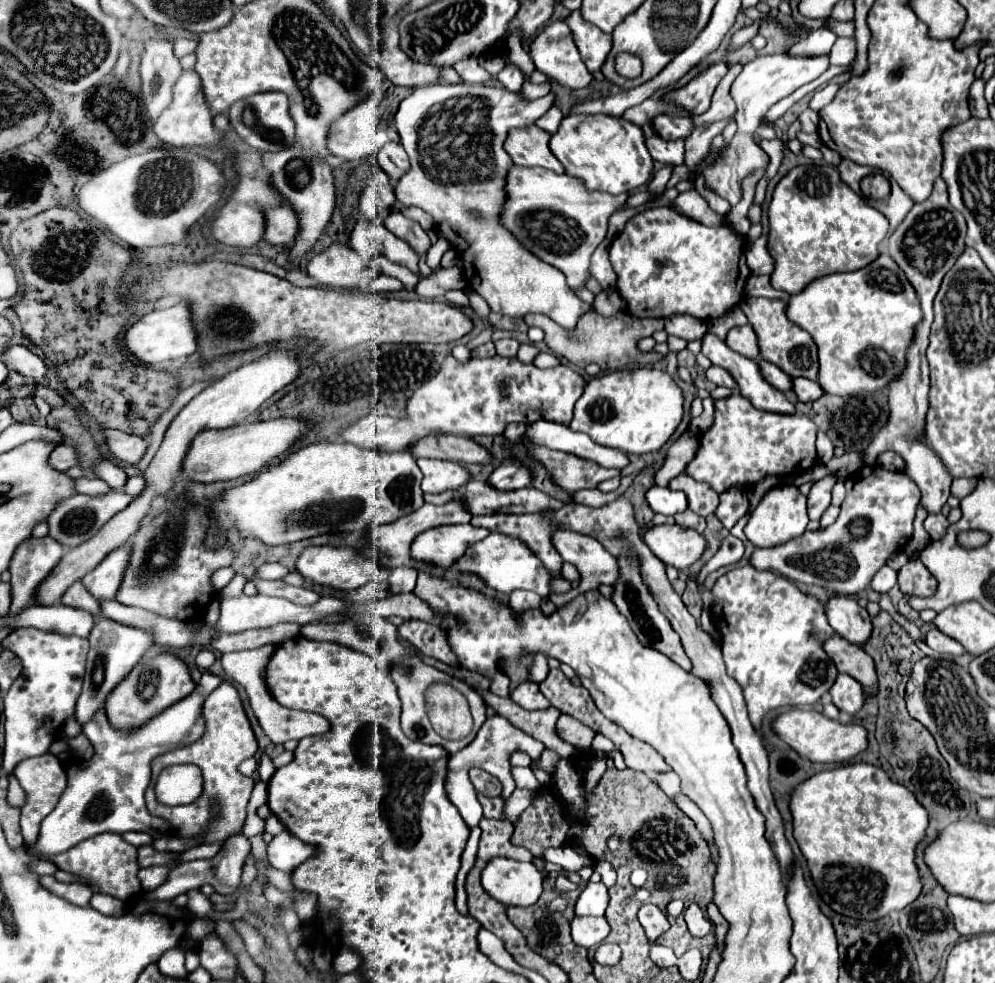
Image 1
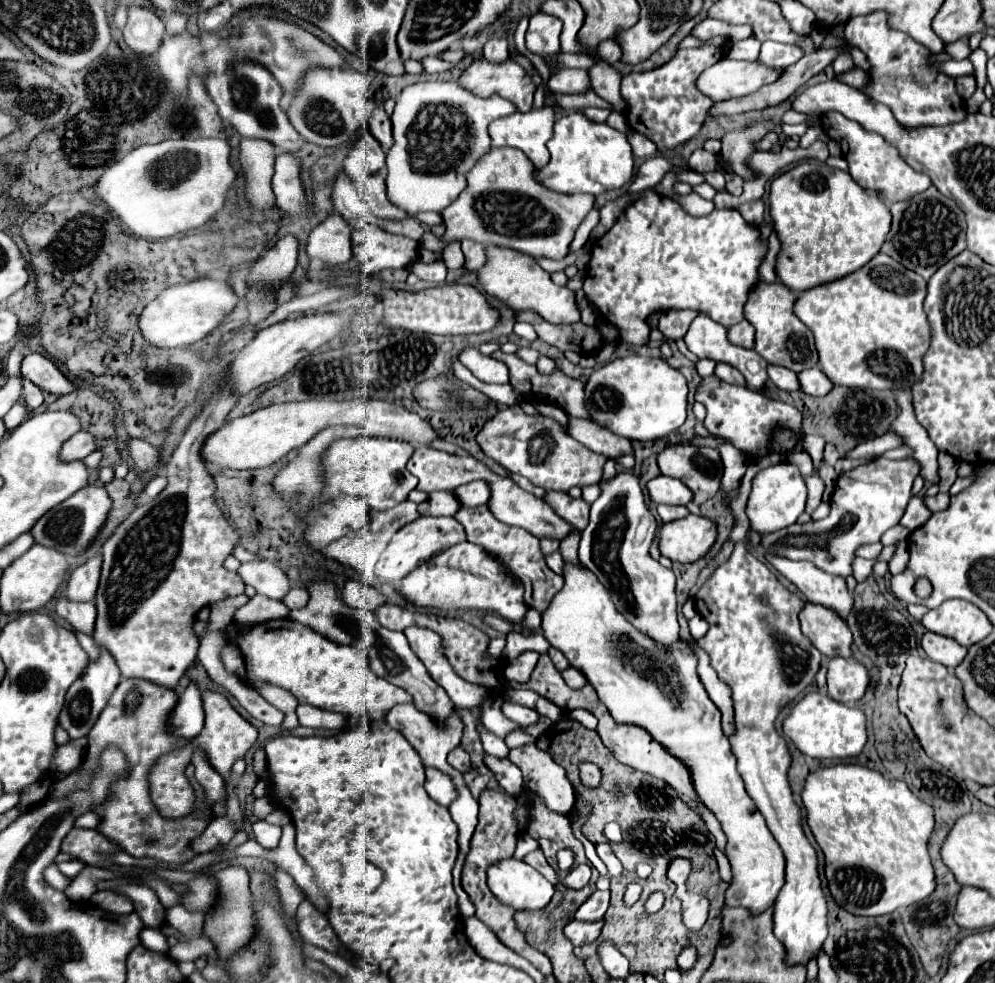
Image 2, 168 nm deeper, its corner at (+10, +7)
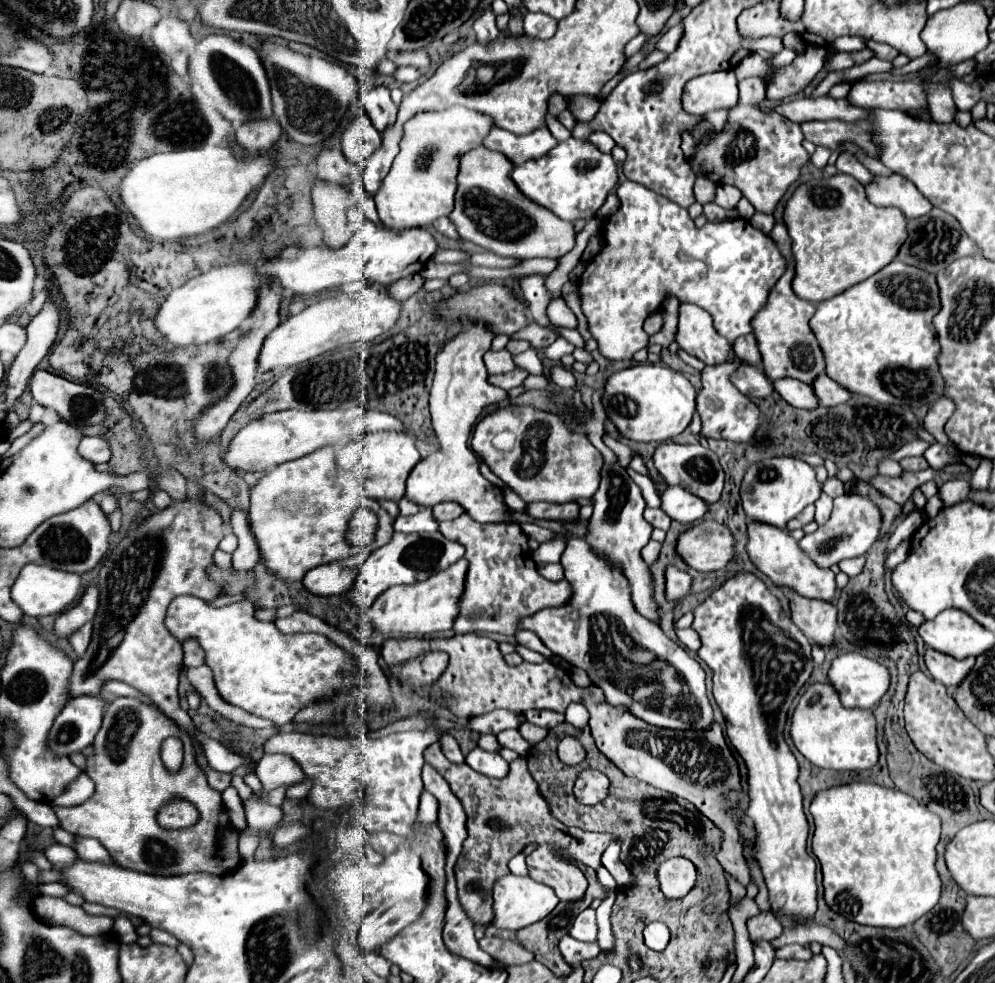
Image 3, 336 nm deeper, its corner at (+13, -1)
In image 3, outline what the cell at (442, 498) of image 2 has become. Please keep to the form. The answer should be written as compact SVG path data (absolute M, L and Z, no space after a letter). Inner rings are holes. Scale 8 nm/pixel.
M422 508L412 516L398 516L394 522L396 532L436 532L438 522L432 516L432 508Z

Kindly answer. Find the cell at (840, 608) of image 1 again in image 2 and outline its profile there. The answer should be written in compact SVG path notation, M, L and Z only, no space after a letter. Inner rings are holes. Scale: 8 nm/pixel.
M765 552L765 558L779 574L793 582L797 590L805 594L807 600L811 600L813 604L823 604L827 608L835 608L839 616L847 618L847 612L851 612L853 608L853 598L845 586L845 578L827 574L813 562L789 560L785 556L769 552Z

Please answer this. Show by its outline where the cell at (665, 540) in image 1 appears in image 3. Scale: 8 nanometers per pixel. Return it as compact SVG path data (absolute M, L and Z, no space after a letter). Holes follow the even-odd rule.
M704 518L700 524L684 530L676 542L678 556L698 572L724 568L734 556L734 538L724 524Z

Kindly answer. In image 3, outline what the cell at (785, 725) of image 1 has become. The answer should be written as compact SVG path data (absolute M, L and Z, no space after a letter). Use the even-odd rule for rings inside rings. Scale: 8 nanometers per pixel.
M808 684L792 714L790 736L798 752L818 768L830 770L866 770L878 762L876 720L872 710L844 708L836 690L826 684Z

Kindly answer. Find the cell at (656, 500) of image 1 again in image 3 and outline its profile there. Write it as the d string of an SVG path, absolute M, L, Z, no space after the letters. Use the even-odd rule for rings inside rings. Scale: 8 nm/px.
M668 486L660 494L660 508L672 520L678 520L682 524L692 524L692 522L700 520L708 510L704 500L700 500L698 496L690 494L688 490L684 490L680 486Z

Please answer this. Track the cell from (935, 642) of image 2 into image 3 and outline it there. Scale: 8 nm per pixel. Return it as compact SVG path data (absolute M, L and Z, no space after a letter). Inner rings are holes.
M926 648L924 662L926 662L926 668L928 668L928 672L930 672L930 676L934 680L946 684L948 688L954 688L970 672L970 668L976 662L976 658L968 656L968 658L956 660L952 656L948 656L948 654L942 654L942 652L936 652L932 648Z

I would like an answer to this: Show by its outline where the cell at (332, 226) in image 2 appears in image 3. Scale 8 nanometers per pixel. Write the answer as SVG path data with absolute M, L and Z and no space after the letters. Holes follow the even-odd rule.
M324 182L314 184L312 202L322 230L322 244L328 248L342 248L342 244L348 244L354 232L366 222L366 216L360 208L352 206L350 194L340 186Z

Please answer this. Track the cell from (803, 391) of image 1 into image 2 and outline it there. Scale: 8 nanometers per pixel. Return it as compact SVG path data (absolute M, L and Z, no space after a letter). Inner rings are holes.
M819 366L801 372L799 382L801 382L801 390L809 396L825 396L835 388L835 384L825 376L825 372Z

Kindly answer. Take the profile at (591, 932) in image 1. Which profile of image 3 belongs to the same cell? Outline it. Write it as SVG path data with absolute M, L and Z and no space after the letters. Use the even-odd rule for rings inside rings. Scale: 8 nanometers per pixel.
M564 936L560 940L560 952L564 956L564 960L572 966L578 966L582 960L588 960L588 958L594 958L600 954L600 946L598 942L592 942L592 944L584 944L572 936Z

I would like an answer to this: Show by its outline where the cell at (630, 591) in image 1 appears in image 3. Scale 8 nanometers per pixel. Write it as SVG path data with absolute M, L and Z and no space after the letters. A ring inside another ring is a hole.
M604 464L602 482L600 482L596 496L592 498L592 504L594 504L594 514L588 520L588 532L586 532L584 540L590 544L592 552L594 550L598 552L596 556L608 560L608 564L620 568L620 572L626 576L626 580L630 584L630 596L632 596L634 608L644 618L658 622L660 606L654 600L654 578L652 578L650 566L640 556L640 550L650 540L652 526L642 518L646 502L642 498L638 484L628 476L626 468L622 468L620 464L614 464L614 466Z

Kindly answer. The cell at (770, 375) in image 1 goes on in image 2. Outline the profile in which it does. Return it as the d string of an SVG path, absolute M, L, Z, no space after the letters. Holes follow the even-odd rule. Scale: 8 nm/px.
M769 366L769 380L779 388L779 390L787 390L787 392L795 392L799 390L799 378L795 372L791 372L789 368L783 366Z

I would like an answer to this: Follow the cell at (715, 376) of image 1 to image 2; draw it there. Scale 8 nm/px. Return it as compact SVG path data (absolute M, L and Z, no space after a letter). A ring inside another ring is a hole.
M717 364L717 368L715 368L715 374L717 374L721 380L725 380L725 382L747 386L747 382L745 382L743 374L741 374L737 368L729 366L729 364Z

